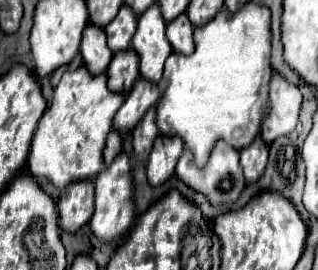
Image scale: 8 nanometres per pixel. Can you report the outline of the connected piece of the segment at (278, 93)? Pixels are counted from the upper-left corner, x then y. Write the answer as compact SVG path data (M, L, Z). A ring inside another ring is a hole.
M278 72L272 76L270 84L272 110L262 122L262 140L272 144L276 138L290 134L298 124L298 110L302 104L302 94L294 84L288 84Z

